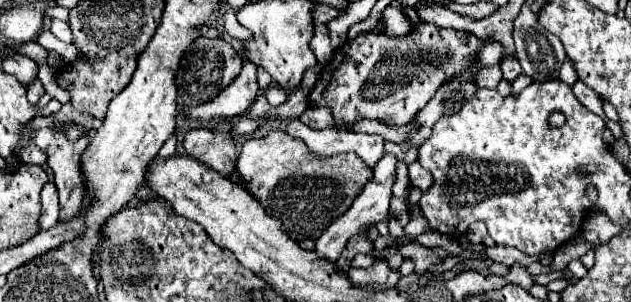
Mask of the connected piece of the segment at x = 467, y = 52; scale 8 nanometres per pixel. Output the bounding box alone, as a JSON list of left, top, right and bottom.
[309,23,481,129]

